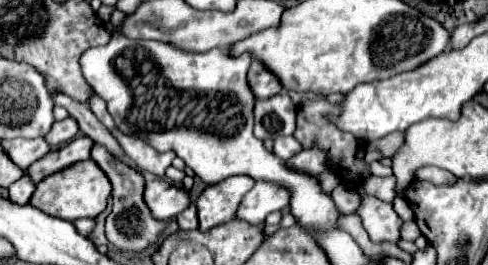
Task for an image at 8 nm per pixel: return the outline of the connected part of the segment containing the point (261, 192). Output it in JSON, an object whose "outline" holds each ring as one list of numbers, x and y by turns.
{"outline":[[257,181,255,187,241,201,237,219,247,221,251,225,259,225,269,213,285,209,289,205,289,199,291,193,285,187,269,181]]}

